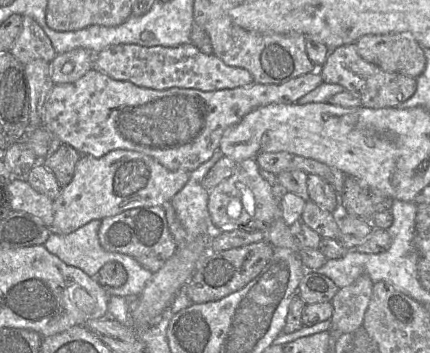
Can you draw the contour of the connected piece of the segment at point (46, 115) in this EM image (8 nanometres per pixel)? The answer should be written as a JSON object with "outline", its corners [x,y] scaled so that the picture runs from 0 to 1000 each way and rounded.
{"outline":[[[219,195],[167,235],[126,238],[98,317],[98,357],[188,439],[230,448],[270,422],[340,436],[384,476],[440,490],[509,422],[526,368],[584,314],[626,295],[681,295],[751,232],[742,198],[656,238],[605,238],[470,258],[447,249],[365,255],[267,227]]]}

